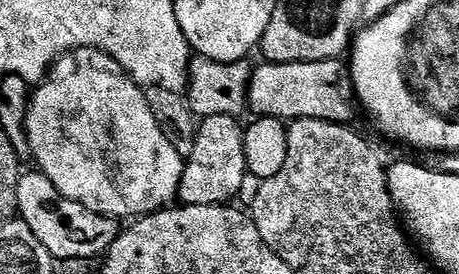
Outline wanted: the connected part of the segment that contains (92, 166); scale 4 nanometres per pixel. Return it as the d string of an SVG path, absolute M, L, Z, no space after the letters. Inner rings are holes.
M83 46L79 50L71 50L64 54L51 67L46 78L34 87L27 103L27 144L26 149L31 150L35 157L38 173L44 174L49 180L53 180L53 188L61 192L69 200L81 204L87 210L92 210L98 214L104 214L116 220L138 220L146 215L155 213L172 205L173 199L179 192L179 181L183 175L185 165L184 155L180 147L174 146L169 140L165 140L165 132L157 126L153 112L150 111L149 104L146 103L146 96L140 86L123 71L118 64L109 57L103 50L94 50L91 46Z

